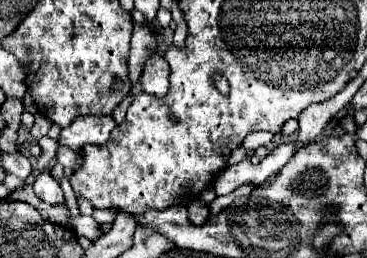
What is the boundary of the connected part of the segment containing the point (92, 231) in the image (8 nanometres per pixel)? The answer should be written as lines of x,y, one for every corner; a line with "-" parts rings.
79,216
79,218
71,218
69,226
79,234
79,236
87,236
91,242
101,238
103,230
101,226
91,218
91,216

